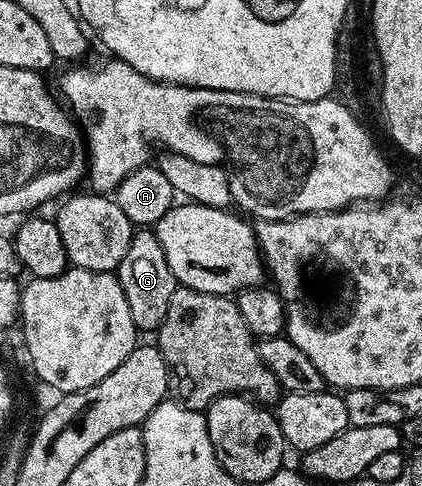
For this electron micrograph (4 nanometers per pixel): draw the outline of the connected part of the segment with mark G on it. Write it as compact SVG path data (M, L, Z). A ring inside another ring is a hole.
M133 231L130 250L126 250L126 258L122 258L120 267L116 269L114 275L122 286L122 294L126 294L126 306L130 306L130 318L137 333L155 333L166 318L166 306L170 306L170 294L174 294L178 286L166 262L166 254L162 254L162 246L155 231Z

